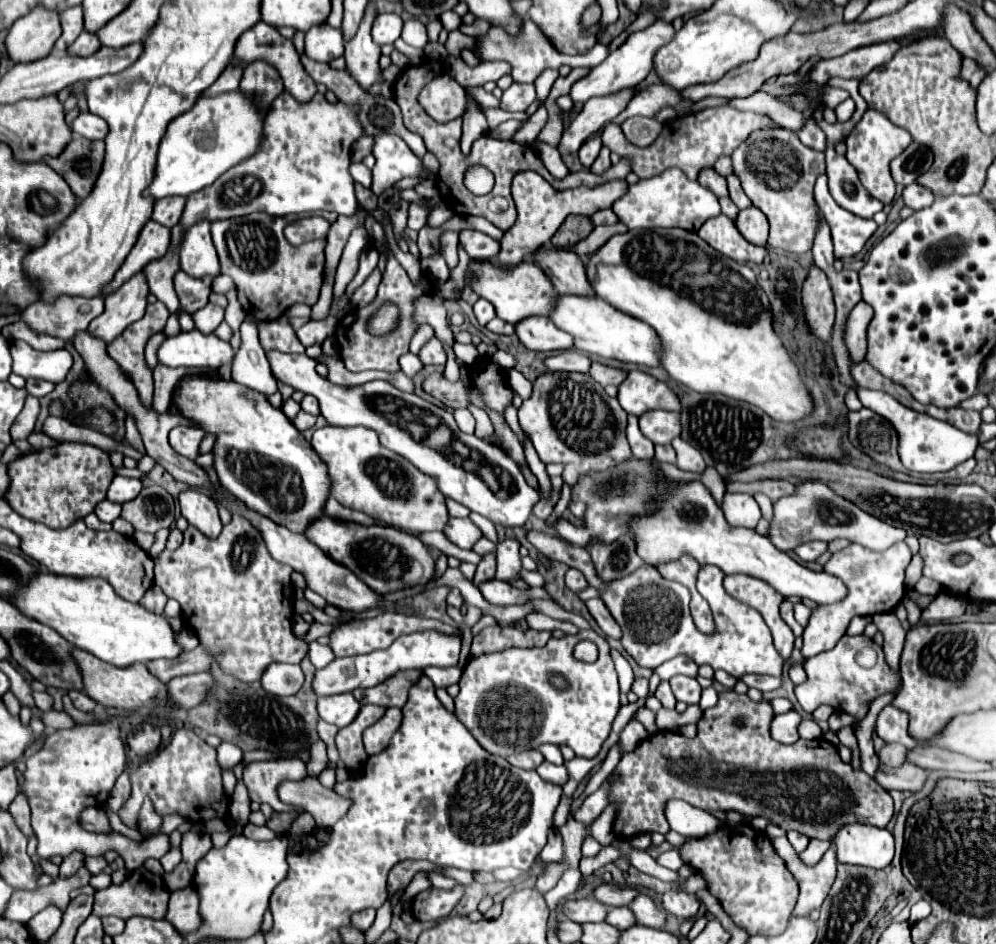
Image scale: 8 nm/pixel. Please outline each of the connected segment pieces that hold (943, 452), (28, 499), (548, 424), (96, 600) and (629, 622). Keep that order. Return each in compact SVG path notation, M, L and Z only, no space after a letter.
M857 390L859 400L863 402L865 408L871 408L875 414L883 416L885 420L889 420L899 436L899 456L901 462L905 464L907 470L913 472L947 472L951 468L955 468L957 464L973 458L979 440L967 432L961 432L959 428L941 422L937 418L931 418L927 414L919 414L913 412L911 408L895 402L895 398L891 398L889 394L877 392L877 390Z
M61 442L55 448L35 450L19 456L7 466L9 488L5 492L7 504L23 518L41 522L49 528L69 528L79 518L93 512L99 500L105 500L107 488L115 476L109 452L81 442Z
M545 372L533 380L531 398L523 400L519 408L519 424L525 432L529 432L531 442L545 464L563 462L563 480L573 486L579 474L587 474L589 470L605 470L615 462L623 462L631 458L631 448L625 438L627 412L619 406L617 398L607 396L603 386L591 378L591 374L581 372Z
M41 570L15 592L11 602L21 614L53 628L73 646L115 666L151 662L157 658L171 660L181 652L175 644L175 634L163 616L119 598L103 578L57 576Z
M539 530L525 532L525 538L549 560L563 562L569 568L581 570L587 582L602 592L601 598L605 606L609 608L611 616L623 630L621 644L635 658L639 666L655 670L665 660L679 654L687 654L699 666L709 664L713 670L721 668L735 678L741 678L743 674L781 676L783 658L773 646L773 638L767 624L763 622L757 610L743 606L739 600L731 598L723 590L723 572L719 568L703 566L697 576L697 590L709 602L713 610L713 622L715 622L715 632L703 634L697 630L689 614L689 600L691 600L689 590L683 588L679 582L665 580L655 568L641 566L635 574L627 578L604 582L595 574L591 556L585 548L577 548L573 544L563 542L551 532L539 532Z

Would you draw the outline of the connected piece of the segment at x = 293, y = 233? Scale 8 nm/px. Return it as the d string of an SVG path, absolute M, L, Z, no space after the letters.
M321 216L301 218L301 220L295 220L295 222L287 224L285 238L295 246L303 244L303 242L309 242L309 240L317 240L317 238L327 238L329 226L331 224Z

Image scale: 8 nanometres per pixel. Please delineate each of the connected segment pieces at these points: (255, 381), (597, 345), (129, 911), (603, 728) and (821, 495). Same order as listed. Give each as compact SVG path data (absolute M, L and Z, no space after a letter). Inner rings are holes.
M243 320L241 328L241 346L233 360L231 378L255 392L271 396L277 392L277 380L269 370L269 362L265 350L259 346L257 324Z
M559 296L553 304L549 320L563 332L573 336L573 348L585 354L597 354L603 358L615 358L621 362L631 362L639 366L659 366L657 350L659 340L655 330L645 322L627 316L609 302L589 296Z
M139 868L135 872L129 872L129 876L125 878L123 884L119 884L119 886L111 884L107 890L97 890L91 914L99 916L99 918L117 916L117 918L127 920L131 916L147 916L147 918L163 920L167 914L167 900L169 900L169 890L165 888L163 878L149 872L147 868Z
M581 630L575 636L551 638L543 648L507 648L501 652L469 658L459 680L461 692L455 698L455 714L473 734L473 738L495 756L511 756L519 750L535 750L541 744L569 746L581 758L595 758L611 732L611 724L619 712L619 682L609 654L609 644L593 630ZM581 640L591 640L599 648L597 662L581 662L573 656L573 648ZM551 676L563 676L567 688L561 690L549 682Z
M801 482L801 484L795 484L795 492L791 496L779 498L773 504L773 520L769 522L767 536L771 544L783 552L795 550L803 542L811 542L811 540L831 542L835 538L847 538L849 542L857 542L869 550L881 552L893 546L895 542L903 541L907 534L903 528L889 526L887 522L861 510L847 498L835 494L825 484Z

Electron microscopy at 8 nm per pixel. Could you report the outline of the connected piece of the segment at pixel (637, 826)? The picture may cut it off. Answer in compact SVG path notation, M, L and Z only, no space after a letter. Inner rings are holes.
M725 690L725 692L719 692L719 700L713 708L707 708L701 716L701 720L697 722L697 736L695 738L685 738L681 732L657 732L657 734L651 734L647 736L633 752L627 752L621 756L619 764L615 766L613 774L609 776L609 804L617 804L619 810L615 814L615 822L613 822L613 832L617 838L633 838L633 836L639 836L639 834L647 834L647 832L659 832L659 834L667 834L669 832L669 824L667 824L667 818L663 816L665 812L665 804L667 800L671 798L679 798L679 800L685 800L689 802L691 806L697 806L701 810L723 810L723 812L743 812L747 816L765 816L769 820L773 820L777 826L781 826L783 830L797 830L801 834L805 834L807 838L823 838L823 840L833 840L833 834L835 830L839 830L839 826L845 826L845 824L851 824L851 822L863 822L863 824L873 824L873 826L879 826L879 828L885 828L887 822L893 818L893 798L889 796L889 792L885 788L881 788L865 770L855 770L851 764L845 764L841 758L839 758L839 752L837 752L837 746L833 746L831 742L827 742L825 738L815 738L815 740L797 740L795 744L781 744L777 740L773 740L771 736L771 720L775 718L773 714L773 708L771 704L765 700L765 702L759 702L755 704L753 700L749 700L749 696L745 694L735 694L731 690ZM737 716L743 716L745 718L745 724L743 726L737 726L733 720Z

